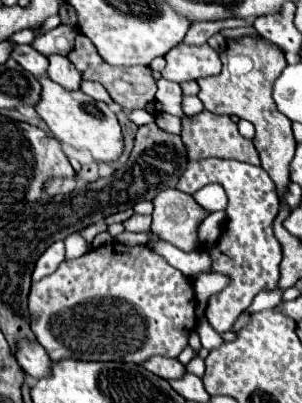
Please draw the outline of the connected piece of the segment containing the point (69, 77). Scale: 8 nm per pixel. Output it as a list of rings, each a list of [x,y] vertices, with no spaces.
[[[47,55],[49,59],[49,67],[47,67],[47,75],[63,85],[65,89],[79,89],[79,83],[81,83],[81,75],[77,73],[77,69],[73,67],[73,63],[63,57],[63,55]]]

